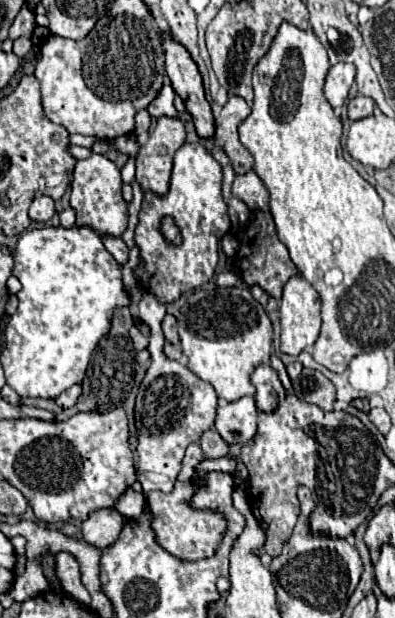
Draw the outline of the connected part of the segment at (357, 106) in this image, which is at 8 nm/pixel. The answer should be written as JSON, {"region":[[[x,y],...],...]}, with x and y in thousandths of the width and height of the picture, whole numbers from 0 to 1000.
{"region":[[[904,152],[889,165],[884,165],[884,194],[914,194],[924,188],[939,188],[949,178],[949,165],[934,162],[919,152]]]}

